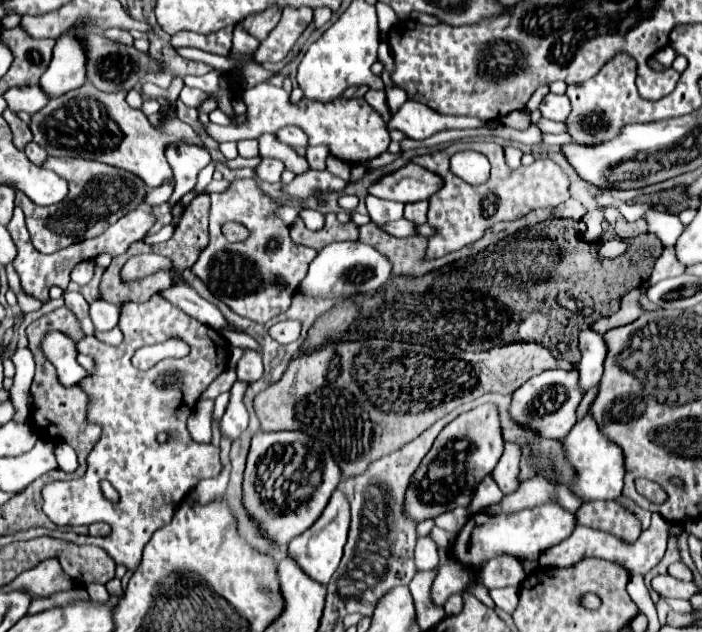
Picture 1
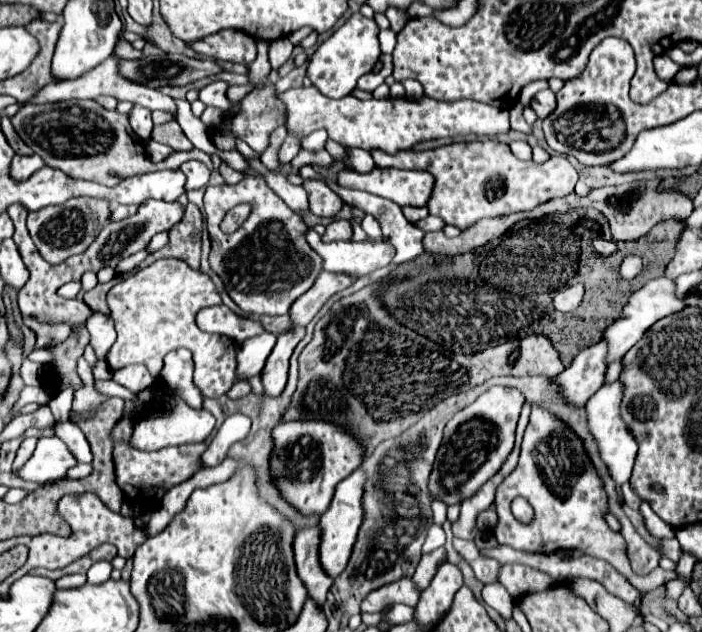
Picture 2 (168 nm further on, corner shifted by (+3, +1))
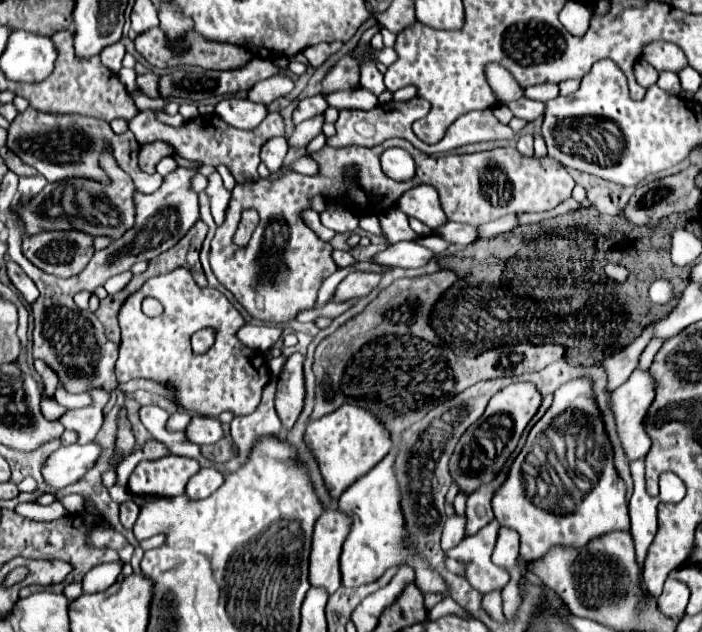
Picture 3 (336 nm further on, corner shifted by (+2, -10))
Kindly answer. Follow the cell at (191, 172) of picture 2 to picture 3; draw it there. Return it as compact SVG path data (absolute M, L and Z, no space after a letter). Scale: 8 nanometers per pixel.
M210 174L210 184L206 188L206 194L210 196L210 210L212 210L212 216L214 216L214 222L220 226L226 218L226 208L228 208L228 202L230 202L230 192L224 188L222 184L222 178L220 174Z

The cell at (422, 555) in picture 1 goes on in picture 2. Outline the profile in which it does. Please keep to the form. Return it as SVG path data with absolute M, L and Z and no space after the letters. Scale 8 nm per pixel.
M433 525L425 537L425 545L423 545L423 553L431 553L433 549L437 547L443 547L445 545L445 533L441 527Z

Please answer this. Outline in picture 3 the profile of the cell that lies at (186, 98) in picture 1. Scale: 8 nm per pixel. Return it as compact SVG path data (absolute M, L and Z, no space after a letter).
M226 98L222 102L216 104L216 114L230 126L234 128L242 128L242 130L252 130L256 128L264 116L266 116L268 108L266 104L256 104L240 98Z

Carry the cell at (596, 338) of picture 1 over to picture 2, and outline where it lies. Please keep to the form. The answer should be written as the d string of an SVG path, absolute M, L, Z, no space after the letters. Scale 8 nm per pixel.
M657 277L647 281L641 289L633 291L627 305L623 307L623 313L617 321L613 321L605 331L603 331L603 341L609 341L609 363L615 359L621 359L625 355L625 349L631 349L645 333L645 329L649 329L655 321L677 313L685 307L685 303L681 299L677 299L673 295L673 281L667 277Z

